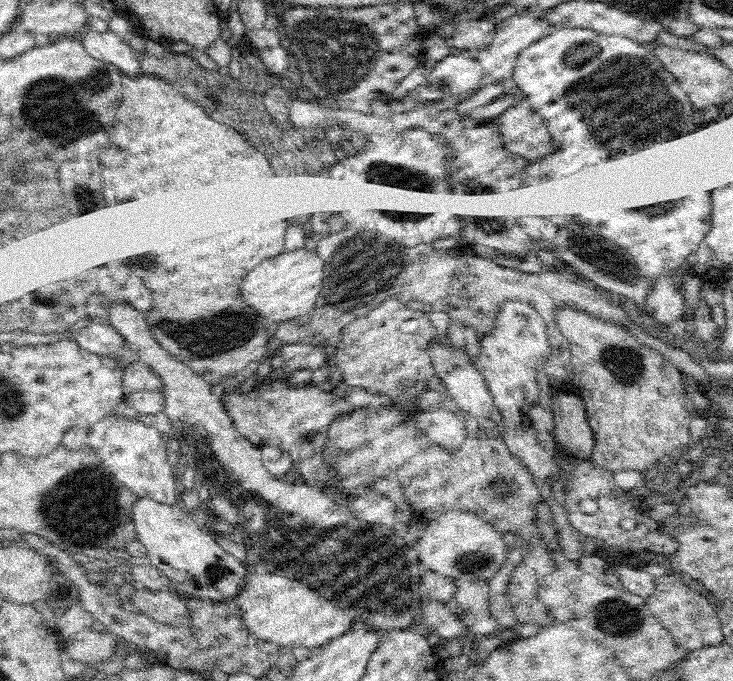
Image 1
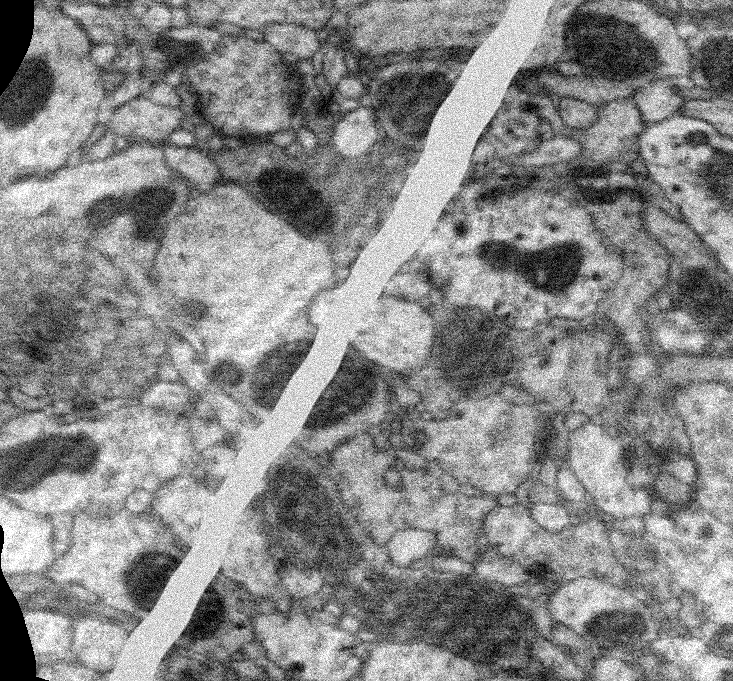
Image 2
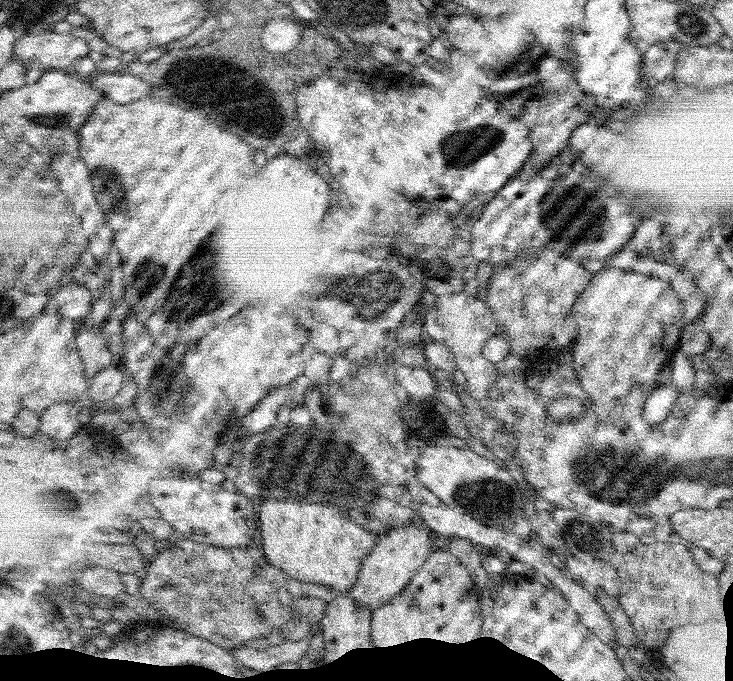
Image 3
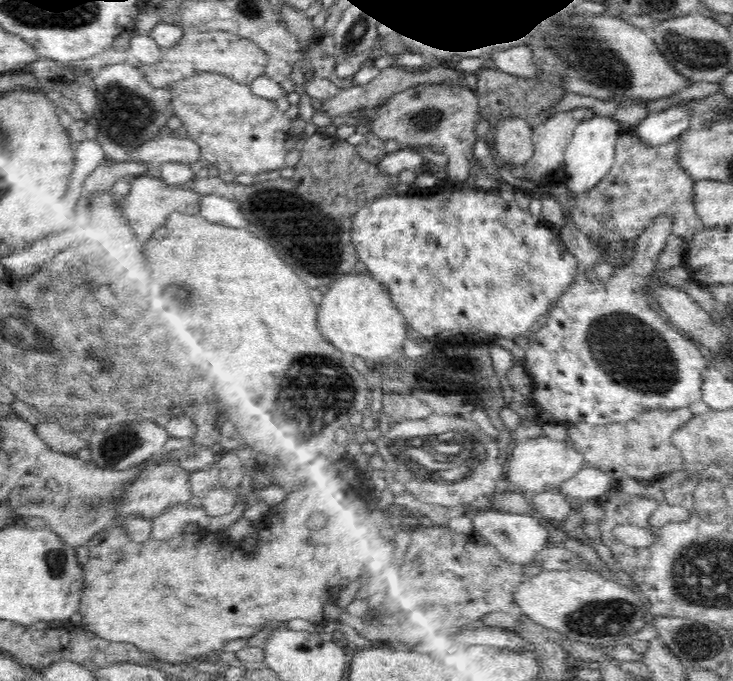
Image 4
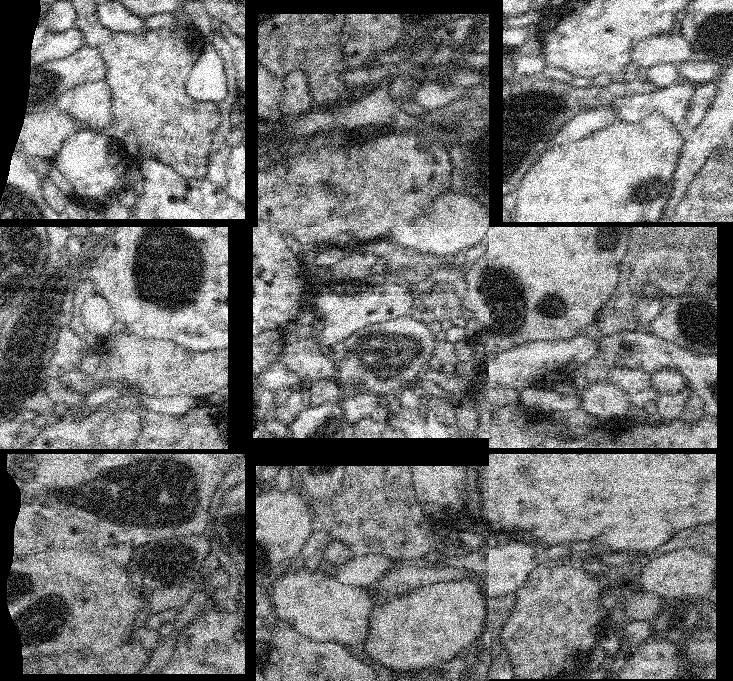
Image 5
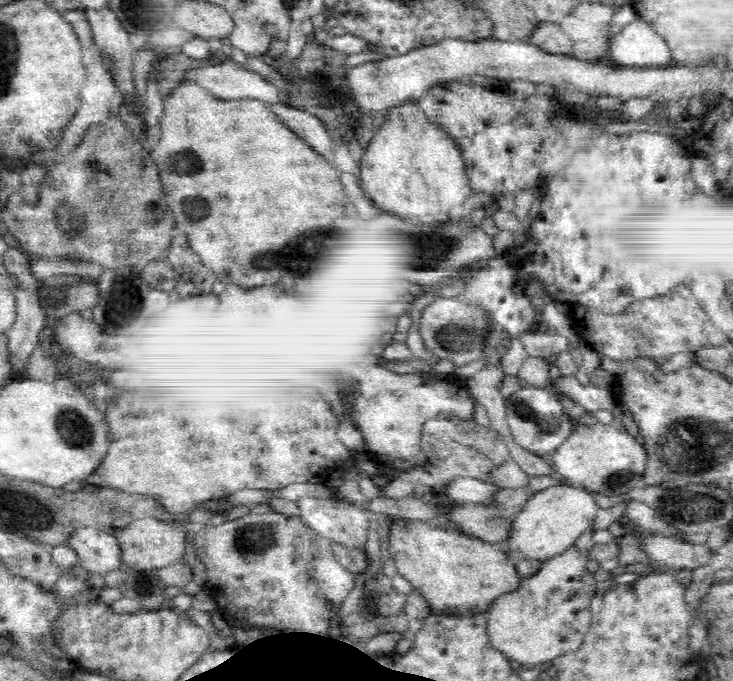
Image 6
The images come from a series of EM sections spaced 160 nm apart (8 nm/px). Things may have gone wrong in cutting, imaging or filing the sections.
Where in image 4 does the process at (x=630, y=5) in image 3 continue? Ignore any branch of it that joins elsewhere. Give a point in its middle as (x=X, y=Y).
(x=711, y=154)

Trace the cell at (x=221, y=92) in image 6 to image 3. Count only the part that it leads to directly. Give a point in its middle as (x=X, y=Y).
(x=43, y=115)

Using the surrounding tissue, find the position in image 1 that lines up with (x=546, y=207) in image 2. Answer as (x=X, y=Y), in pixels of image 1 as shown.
(x=435, y=128)

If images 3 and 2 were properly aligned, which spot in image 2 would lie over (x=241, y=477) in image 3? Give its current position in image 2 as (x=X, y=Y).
(x=367, y=616)

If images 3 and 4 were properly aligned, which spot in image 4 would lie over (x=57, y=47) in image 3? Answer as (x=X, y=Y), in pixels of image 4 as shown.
(x=147, y=155)

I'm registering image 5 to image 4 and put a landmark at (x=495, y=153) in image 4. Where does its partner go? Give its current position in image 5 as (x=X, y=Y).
(x=314, y=100)

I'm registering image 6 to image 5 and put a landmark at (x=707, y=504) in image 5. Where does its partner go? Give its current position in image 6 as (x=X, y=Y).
(x=117, y=483)

